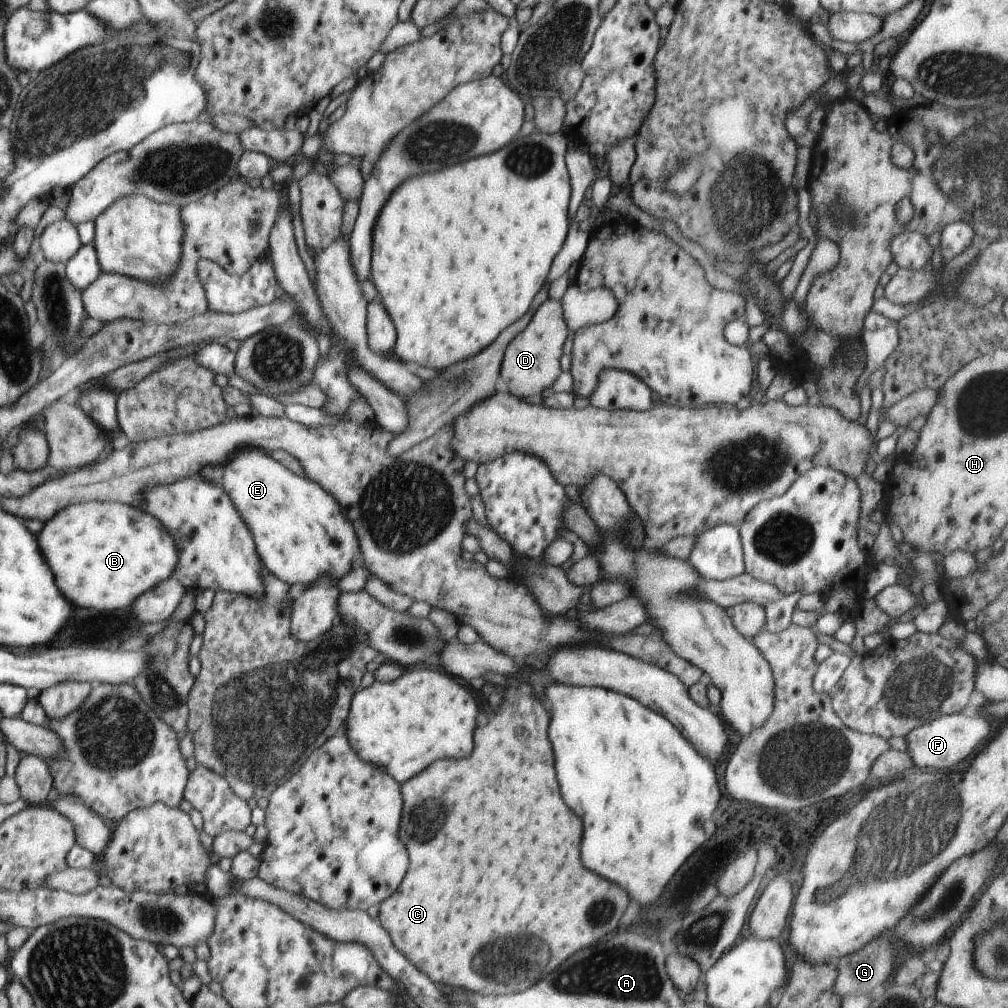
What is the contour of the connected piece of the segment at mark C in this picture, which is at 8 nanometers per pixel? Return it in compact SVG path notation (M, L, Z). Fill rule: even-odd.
M520 677L508 678L508 682L509 685L505 686L506 690L502 695L500 714L496 714L486 726L478 726L474 730L472 756L462 758L462 760L438 760L436 764L430 764L430 768L420 772L420 776L413 776L407 780L406 788L401 788L402 812L410 812L416 802L426 802L426 796L430 796L430 798L438 796L438 800L442 800L446 806L446 820L442 820L442 828L438 828L438 832L434 832L434 836L430 836L430 840L414 840L414 824L410 824L410 832L399 832L400 840L410 854L410 866L400 881L397 891L381 902L376 917L389 932L394 946L408 959L408 962L428 976L432 982L439 986L450 984L454 987L472 990L474 993L493 994L494 996L522 992L548 976L548 972L558 968L574 952L594 944L602 936L607 938L619 931L621 929L620 918L630 904L624 888L588 872L582 866L582 862L580 862L582 822L580 822L580 818L574 816L574 812L570 812L566 808L566 804L558 792L558 782L556 782L556 774L554 774L554 756L552 756L552 746L550 746L548 738L551 716L548 715L544 702L534 693L534 685Z

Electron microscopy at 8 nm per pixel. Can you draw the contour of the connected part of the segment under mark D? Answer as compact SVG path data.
M546 299L535 310L526 328L506 347L499 376L508 384L508 390L512 395L522 400L533 394L541 394L545 388L552 387L552 383L562 373L560 357L569 331L561 302Z

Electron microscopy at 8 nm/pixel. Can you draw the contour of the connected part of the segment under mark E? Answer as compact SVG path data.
M242 448L222 465L224 472L221 487L230 497L234 508L237 508L246 528L250 529L261 562L274 576L289 585L304 586L323 574L331 574L340 580L360 560L359 542L351 522L345 517L338 501L329 492L320 488L319 484L307 476L296 476L260 448Z

